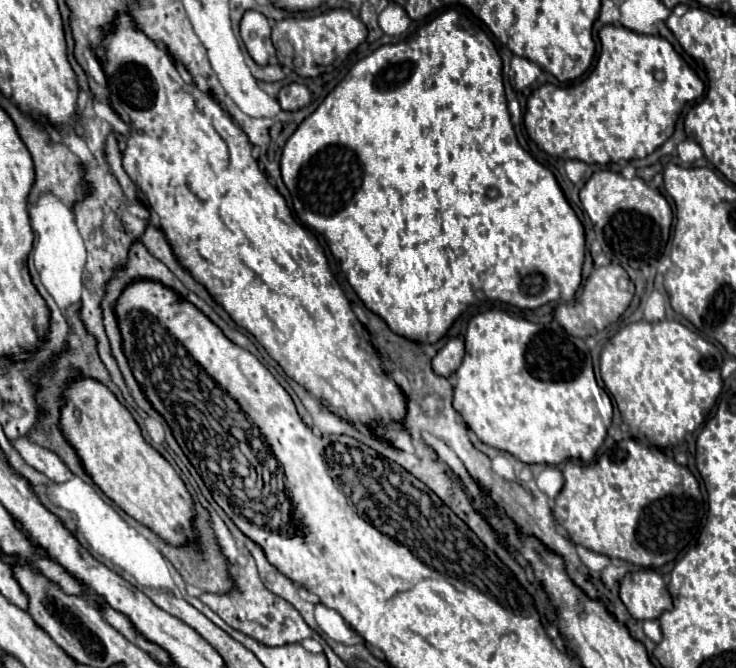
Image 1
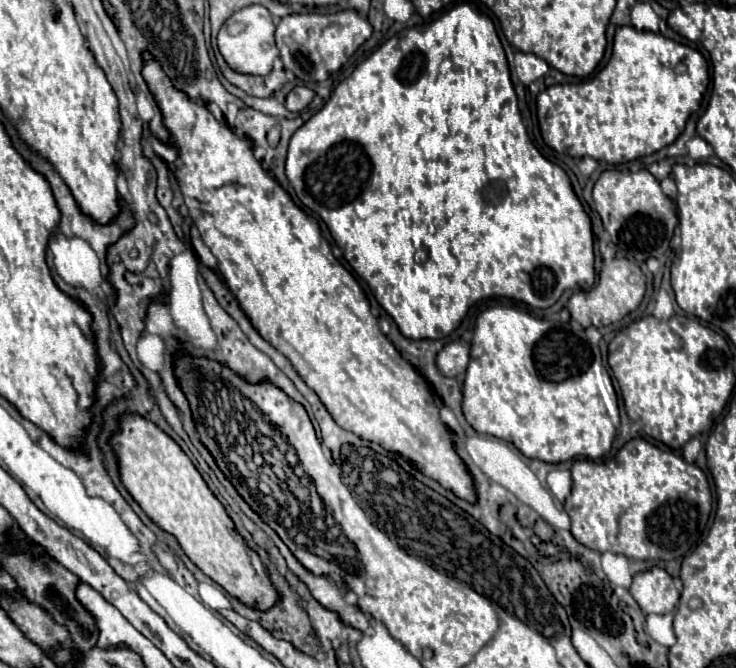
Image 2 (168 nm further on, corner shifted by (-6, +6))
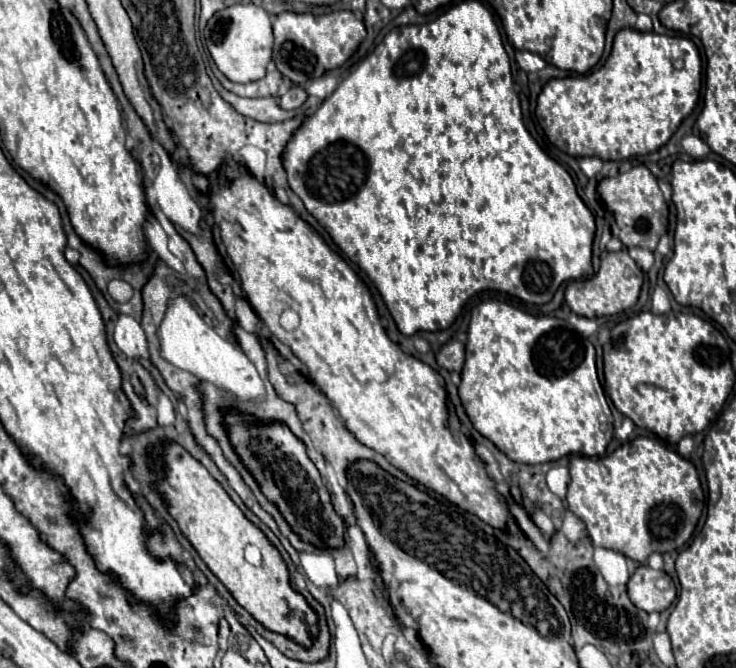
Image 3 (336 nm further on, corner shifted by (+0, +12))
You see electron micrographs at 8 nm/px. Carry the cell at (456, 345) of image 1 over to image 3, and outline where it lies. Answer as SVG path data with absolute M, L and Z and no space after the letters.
M450 340L436 352L436 362L440 368L446 368L448 372L460 372L464 366L464 344L458 340Z

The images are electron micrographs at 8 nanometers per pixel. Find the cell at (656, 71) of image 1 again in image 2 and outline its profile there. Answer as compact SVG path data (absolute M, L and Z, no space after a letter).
M620 26L614 36L614 56L594 78L580 84L556 84L538 96L540 132L550 148L572 158L590 156L608 164L644 158L672 144L682 134L688 116L700 108L708 82L708 64L698 50L678 44L662 34Z

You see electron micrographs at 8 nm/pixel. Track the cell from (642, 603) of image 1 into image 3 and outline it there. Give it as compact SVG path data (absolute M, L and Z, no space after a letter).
M640 564L628 580L628 596L644 612L662 612L674 602L676 586L664 570Z

